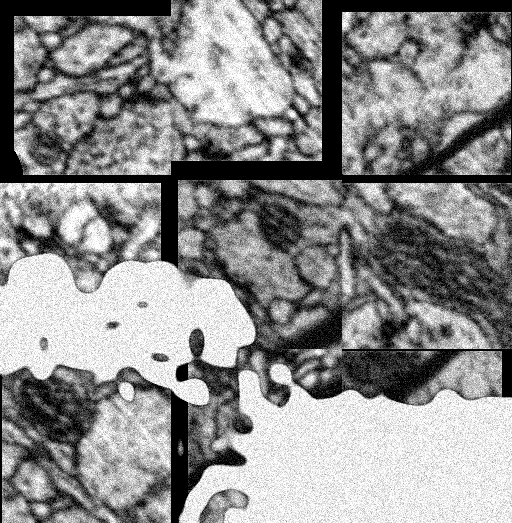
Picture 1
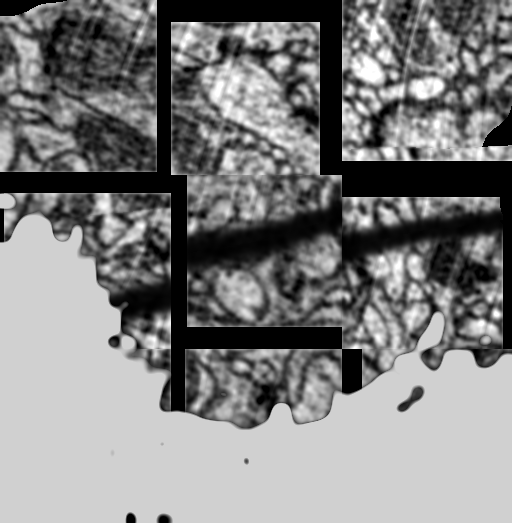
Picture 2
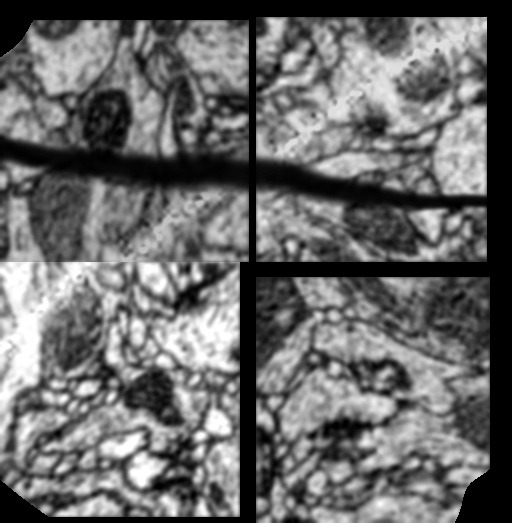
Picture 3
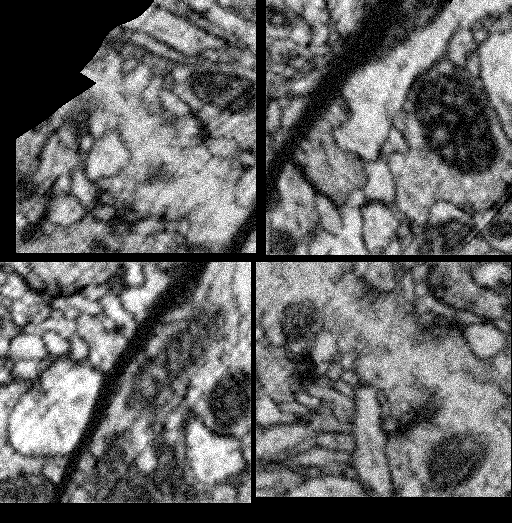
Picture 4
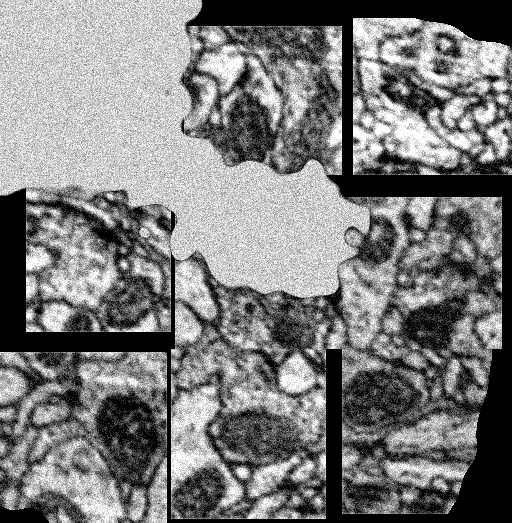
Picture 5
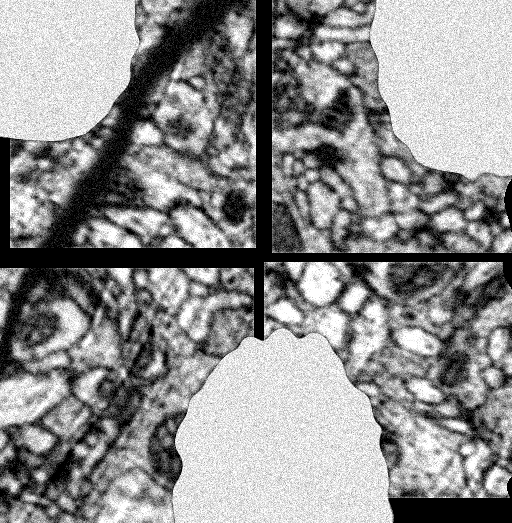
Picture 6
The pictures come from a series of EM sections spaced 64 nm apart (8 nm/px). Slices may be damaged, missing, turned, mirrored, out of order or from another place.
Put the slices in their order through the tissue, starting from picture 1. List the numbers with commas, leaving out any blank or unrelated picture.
1, 6, 4, 5, 3, 2

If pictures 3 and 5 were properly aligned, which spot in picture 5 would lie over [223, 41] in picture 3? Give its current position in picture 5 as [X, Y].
[65, 262]

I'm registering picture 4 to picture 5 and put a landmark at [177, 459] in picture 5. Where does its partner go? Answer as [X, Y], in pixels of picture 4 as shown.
[376, 100]

